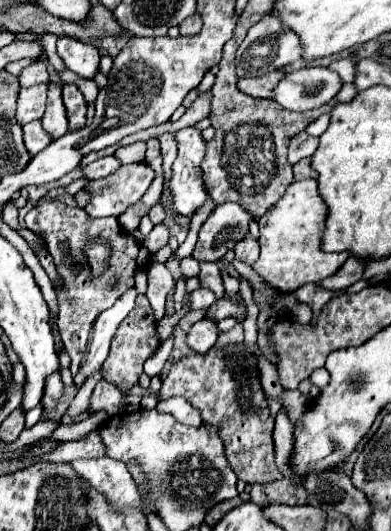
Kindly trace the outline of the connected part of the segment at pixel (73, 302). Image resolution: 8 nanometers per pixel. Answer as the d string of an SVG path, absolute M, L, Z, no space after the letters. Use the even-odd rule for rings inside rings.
M40 200L32 210L26 214L26 228L42 234L48 244L48 252L54 258L54 264L64 278L64 290L58 292L58 302L60 302L60 314L58 314L58 328L60 336L64 342L66 352L72 358L70 372L72 376L78 374L80 364L86 356L88 350L88 334L92 330L94 320L110 308L118 296L126 292L134 284L134 272L140 268L138 264L138 254L140 254L140 244L134 240L128 240L128 236L122 234L122 228L114 216L110 218L92 218L88 212L80 206L66 206L62 200ZM88 236L100 236L112 240L112 260L110 268L104 276L96 280L88 280L88 266L84 260L84 240ZM114 278L114 282L112 282Z

